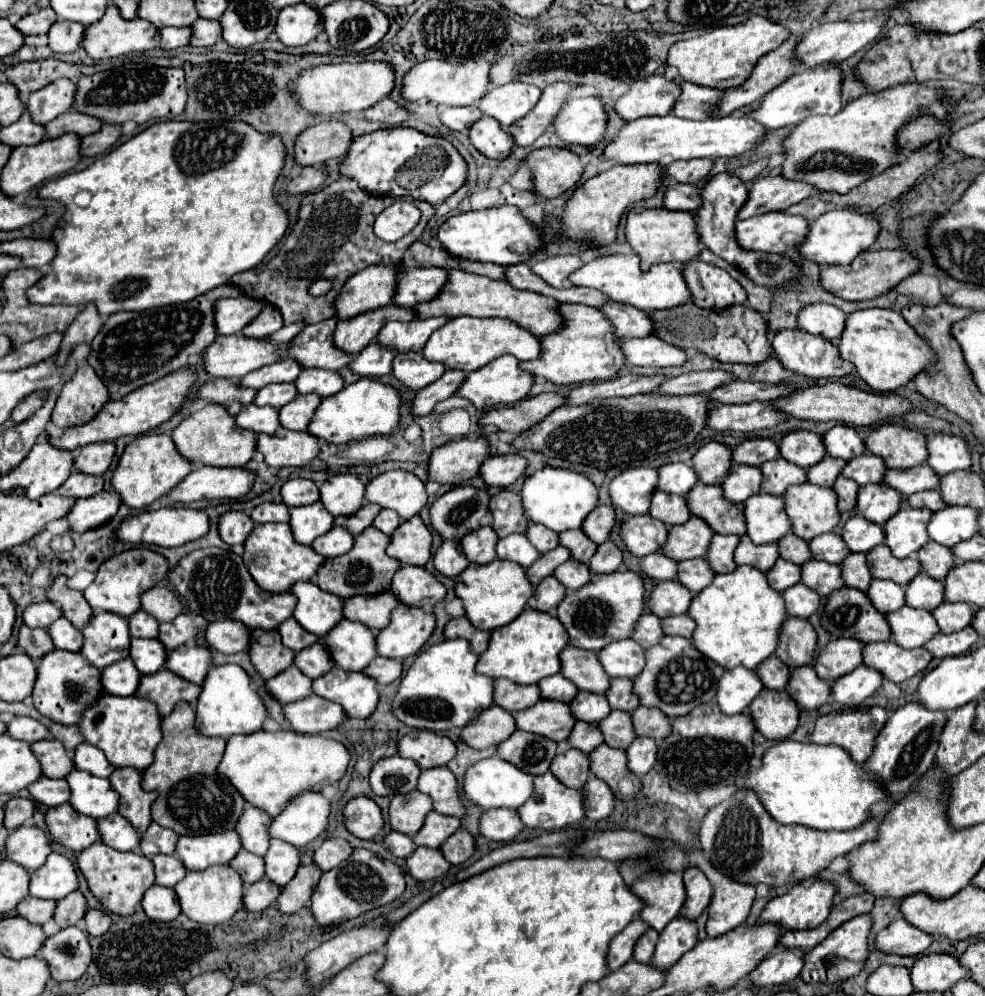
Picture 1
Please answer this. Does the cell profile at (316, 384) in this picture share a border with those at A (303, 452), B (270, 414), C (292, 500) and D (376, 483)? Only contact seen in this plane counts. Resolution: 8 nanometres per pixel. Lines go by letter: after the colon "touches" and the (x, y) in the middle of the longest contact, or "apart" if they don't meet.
A: apart
B: apart
C: apart
D: apart

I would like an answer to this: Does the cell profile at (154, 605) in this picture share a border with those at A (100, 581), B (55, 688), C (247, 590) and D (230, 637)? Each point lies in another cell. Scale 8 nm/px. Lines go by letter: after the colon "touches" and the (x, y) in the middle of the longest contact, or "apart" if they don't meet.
A: touches (144, 591)
B: apart
C: touches (176, 594)
D: apart

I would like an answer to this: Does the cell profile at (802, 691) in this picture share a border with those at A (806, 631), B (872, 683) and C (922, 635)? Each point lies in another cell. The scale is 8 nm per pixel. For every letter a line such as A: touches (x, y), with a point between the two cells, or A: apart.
A: touches (800, 666)
B: touches (829, 692)
C: apart

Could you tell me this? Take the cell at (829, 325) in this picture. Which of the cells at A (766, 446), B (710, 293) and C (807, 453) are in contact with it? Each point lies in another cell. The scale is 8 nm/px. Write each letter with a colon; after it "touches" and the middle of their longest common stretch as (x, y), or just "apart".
A: apart
B: apart
C: apart

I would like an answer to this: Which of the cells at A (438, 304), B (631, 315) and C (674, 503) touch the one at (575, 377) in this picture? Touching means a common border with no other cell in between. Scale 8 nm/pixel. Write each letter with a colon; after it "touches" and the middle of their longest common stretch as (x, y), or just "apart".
A: touches (561, 326)
B: touches (609, 323)
C: apart

